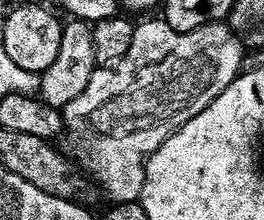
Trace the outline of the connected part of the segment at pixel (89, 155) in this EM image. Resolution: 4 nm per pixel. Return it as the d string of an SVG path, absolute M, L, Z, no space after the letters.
M157 17L151 19L150 22L140 23L138 21L133 27L131 46L127 49L126 54L113 65L98 66L93 71L91 80L87 80L87 88L83 88L83 92L79 92L79 96L75 96L75 100L71 100L71 104L63 107L64 133L70 134L69 142L73 145L72 157L76 159L82 171L96 185L98 182L105 189L105 194L110 198L110 203L135 202L140 199L143 180L145 179L145 162L159 148L159 144L163 144L163 140L167 140L169 134L174 134L183 124L187 124L187 120L191 120L191 116L199 116L199 112L203 112L203 108L207 108L207 104L211 104L211 100L215 100L215 96L219 96L219 92L223 92L223 88L227 88L227 84L236 80L238 74L242 73L243 70L241 50L243 51L241 39L233 33L233 30L225 22L203 24L203 28L195 28L186 34L180 34L175 32L175 28L171 28L164 20Z

